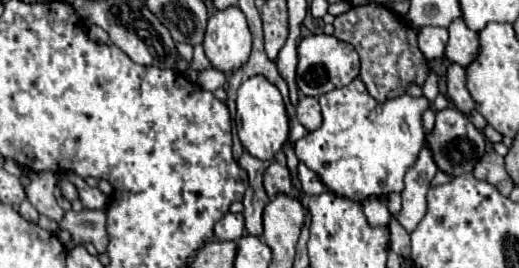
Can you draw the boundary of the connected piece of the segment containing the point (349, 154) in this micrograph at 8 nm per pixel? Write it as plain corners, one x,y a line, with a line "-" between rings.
355,78
345,88
321,94
319,104
323,124
295,142
297,158
319,174
323,184
349,200
361,202
369,196
387,198
391,192
401,192
405,172
417,162
423,148
423,112
429,108
429,100
425,96
411,98
403,94
381,104

